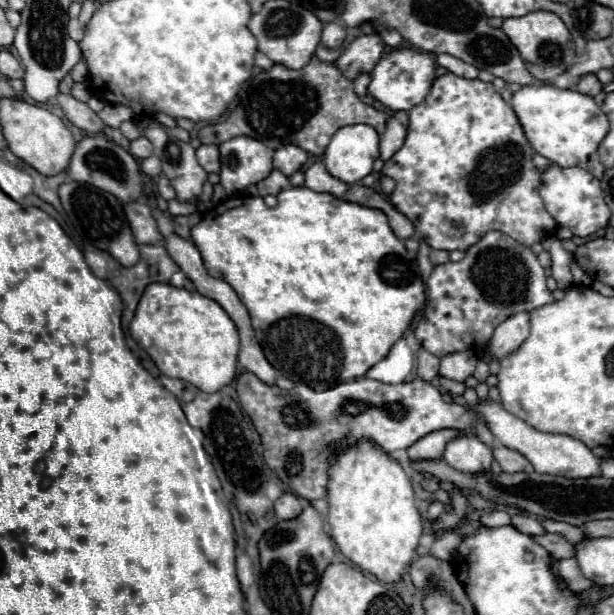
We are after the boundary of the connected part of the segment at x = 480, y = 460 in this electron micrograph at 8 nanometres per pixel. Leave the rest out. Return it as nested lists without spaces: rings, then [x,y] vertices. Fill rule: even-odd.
[[[460,434],[446,444],[444,460],[460,470],[460,472],[482,472],[482,468],[490,468],[494,456],[492,450],[478,440],[476,434]]]

